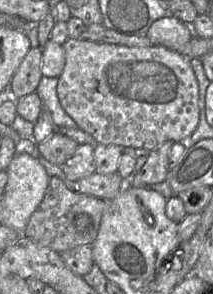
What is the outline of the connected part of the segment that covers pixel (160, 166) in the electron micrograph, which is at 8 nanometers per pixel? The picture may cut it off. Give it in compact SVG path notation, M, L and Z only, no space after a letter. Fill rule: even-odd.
M168 141L159 148L150 151L145 165L131 177L125 178L125 186L144 188L164 182L169 171L169 153L175 142Z

